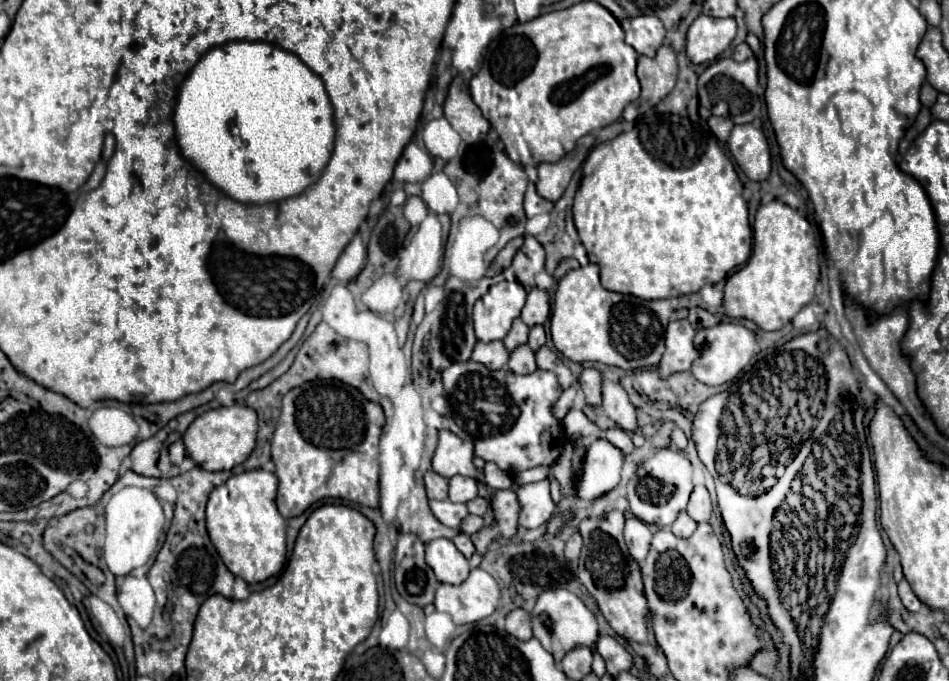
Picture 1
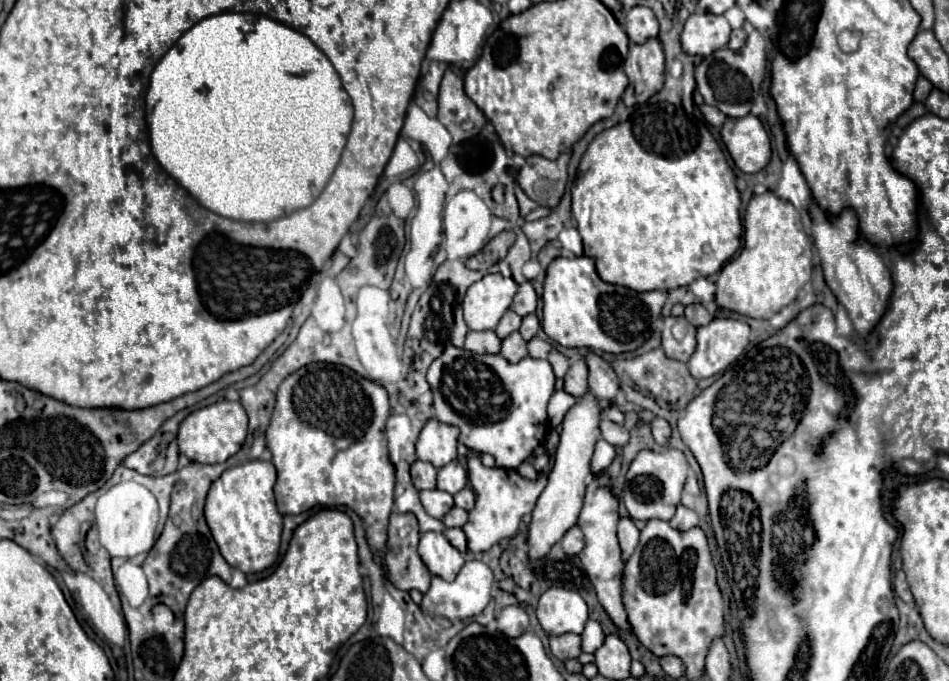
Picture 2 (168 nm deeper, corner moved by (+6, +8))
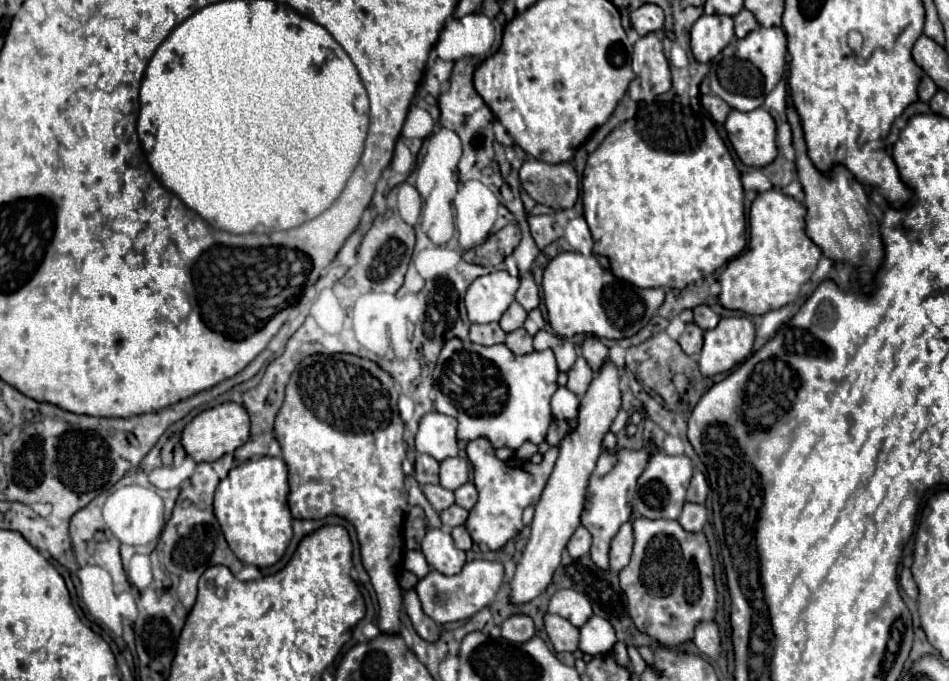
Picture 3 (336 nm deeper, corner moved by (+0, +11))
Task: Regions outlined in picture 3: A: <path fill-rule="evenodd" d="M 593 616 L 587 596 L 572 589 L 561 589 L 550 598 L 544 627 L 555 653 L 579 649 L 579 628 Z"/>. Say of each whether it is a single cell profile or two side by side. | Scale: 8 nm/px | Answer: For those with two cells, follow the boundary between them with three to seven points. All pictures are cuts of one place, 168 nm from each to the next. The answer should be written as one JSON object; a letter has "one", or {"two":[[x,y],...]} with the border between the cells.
{"A":{"two":[[547,613],[561,615],[578,628]]}}

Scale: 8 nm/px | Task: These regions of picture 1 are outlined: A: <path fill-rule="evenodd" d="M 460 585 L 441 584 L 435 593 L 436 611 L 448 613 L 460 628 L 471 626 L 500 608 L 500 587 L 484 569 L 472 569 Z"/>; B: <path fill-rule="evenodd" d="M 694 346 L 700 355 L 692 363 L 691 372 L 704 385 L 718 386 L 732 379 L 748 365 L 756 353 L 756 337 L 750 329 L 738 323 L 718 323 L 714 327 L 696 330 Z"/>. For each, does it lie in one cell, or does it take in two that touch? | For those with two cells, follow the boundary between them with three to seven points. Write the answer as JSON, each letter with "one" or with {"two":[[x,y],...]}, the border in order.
{"A":"one","B":"one"}

